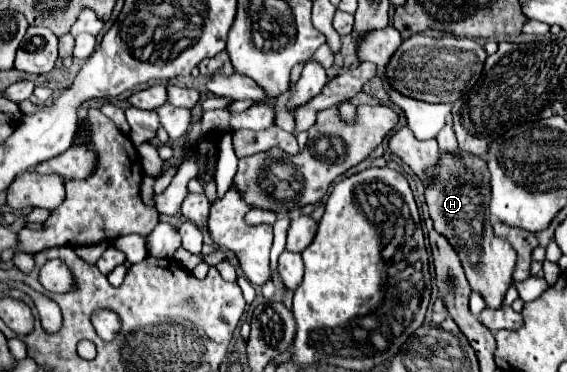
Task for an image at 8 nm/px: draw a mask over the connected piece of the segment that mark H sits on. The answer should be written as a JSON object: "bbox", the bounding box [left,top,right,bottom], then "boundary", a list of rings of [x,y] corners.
{"bbox":[426,154,516,310],"boundary":[[[440,154],[438,176],[430,188],[426,188],[426,204],[430,218],[434,220],[434,230],[444,234],[460,256],[470,288],[486,300],[490,310],[502,308],[506,290],[512,284],[512,272],[516,266],[516,252],[506,242],[494,236],[490,222],[490,180],[484,158],[472,158],[470,154],[448,156]]]}

